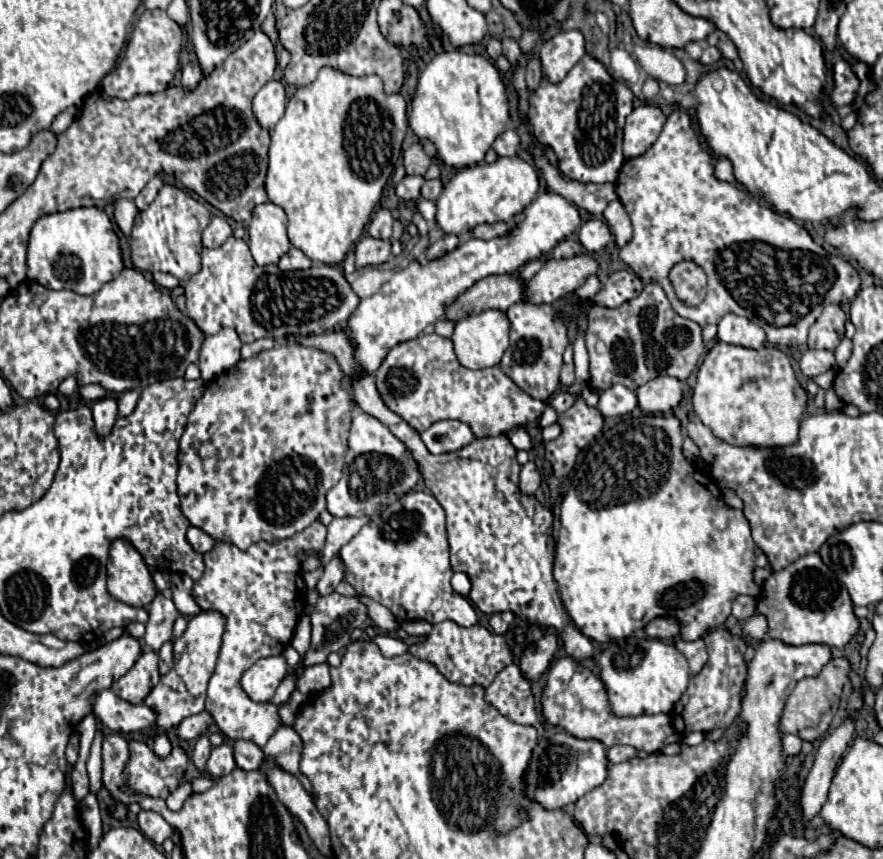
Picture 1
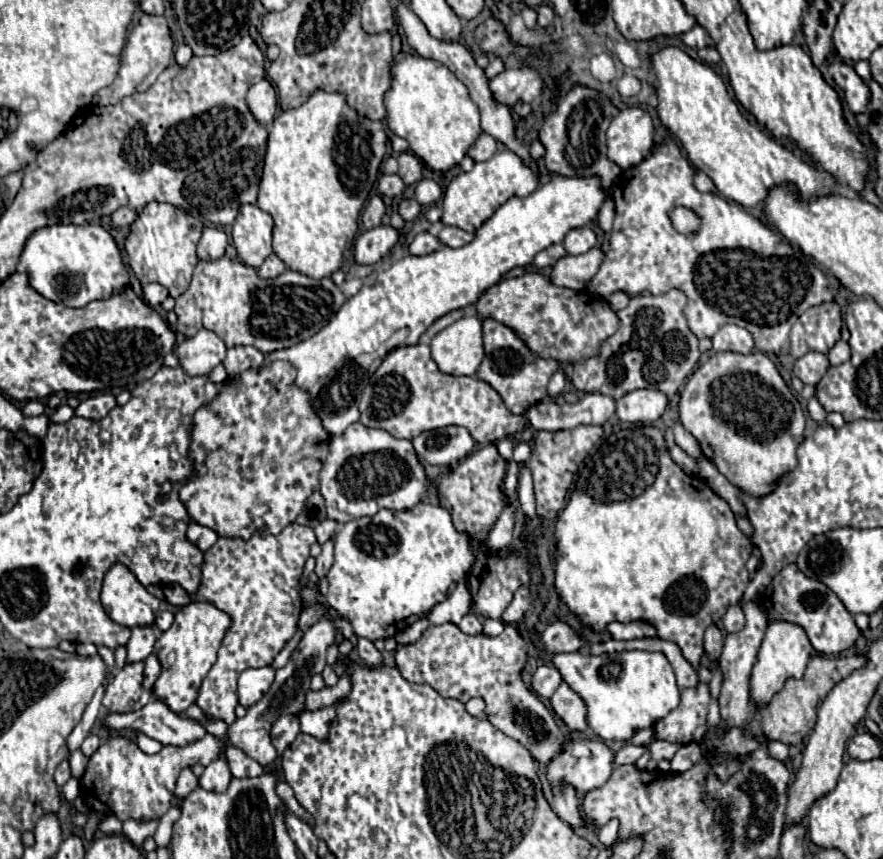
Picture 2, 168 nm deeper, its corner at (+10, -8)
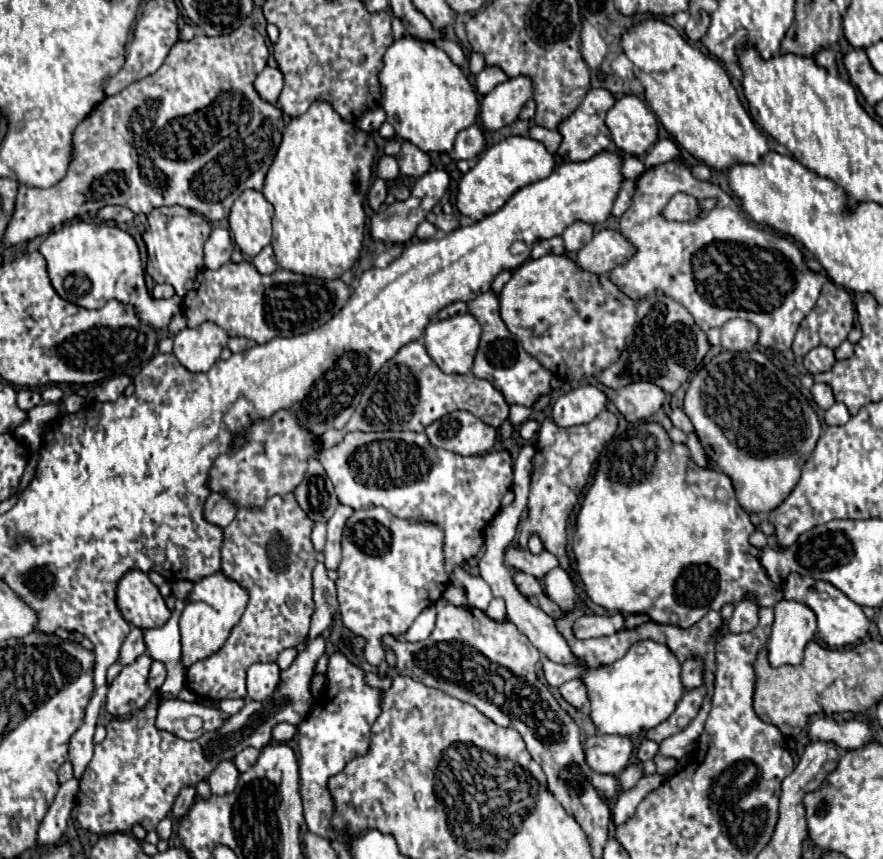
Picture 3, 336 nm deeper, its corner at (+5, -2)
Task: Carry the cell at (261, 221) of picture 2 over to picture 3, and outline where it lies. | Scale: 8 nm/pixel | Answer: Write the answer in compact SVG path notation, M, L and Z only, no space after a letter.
M246 189L234 201L228 215L228 223L230 223L230 233L234 235L234 241L244 255L254 257L256 253L260 253L262 247L270 243L272 215L274 209L260 191Z

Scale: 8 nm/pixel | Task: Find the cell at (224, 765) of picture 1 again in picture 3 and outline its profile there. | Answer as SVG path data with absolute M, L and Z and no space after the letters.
M220 761L220 765L212 771L212 777L208 777L212 793L216 793L216 795L232 793L238 783L238 775L240 773L232 761Z

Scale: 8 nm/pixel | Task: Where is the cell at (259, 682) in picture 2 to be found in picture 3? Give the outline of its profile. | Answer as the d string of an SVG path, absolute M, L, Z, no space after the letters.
M254 663L248 669L248 695L254 701L270 697L280 681L280 669L276 663Z

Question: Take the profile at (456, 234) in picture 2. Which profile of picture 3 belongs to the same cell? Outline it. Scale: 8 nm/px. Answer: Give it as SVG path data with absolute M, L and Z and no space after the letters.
M438 213L436 215L436 219L434 219L434 225L438 227L438 229L442 229L442 231L452 231L452 229L456 229L460 223L458 223L458 219L456 219L456 215L446 215L446 213Z

